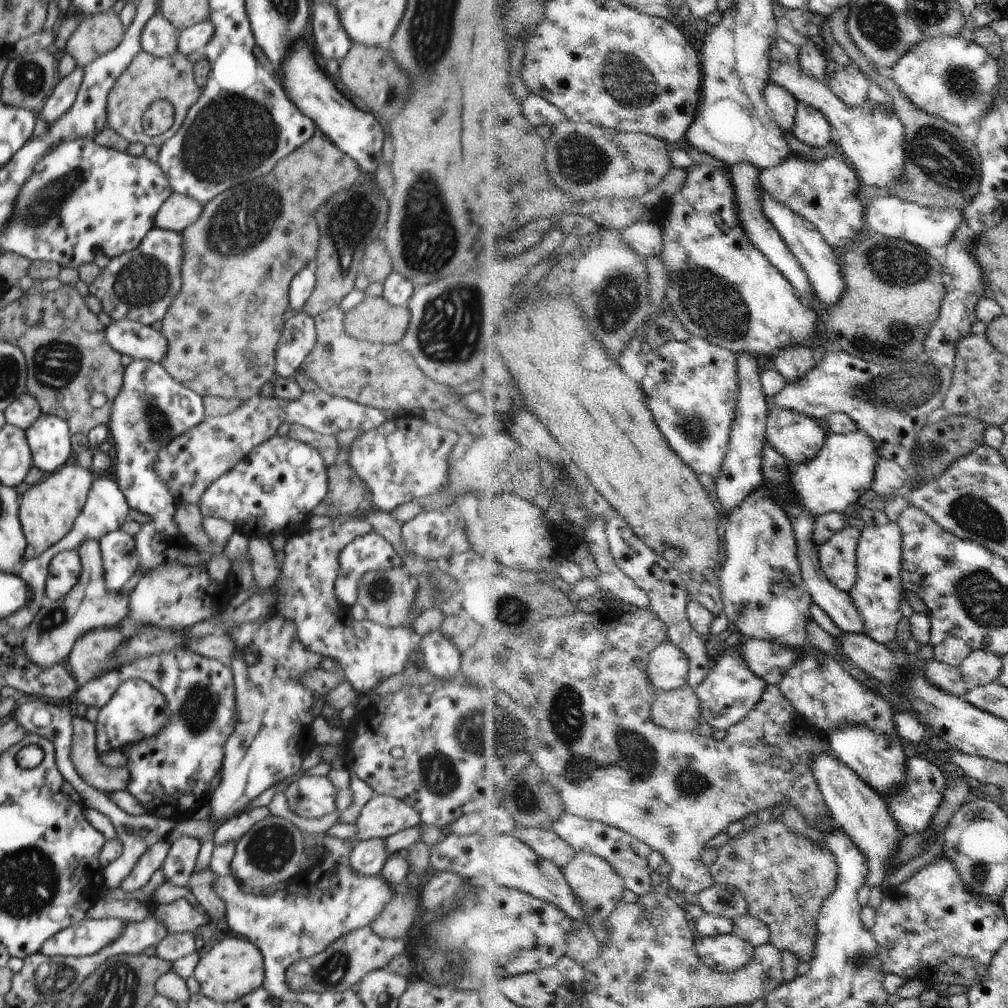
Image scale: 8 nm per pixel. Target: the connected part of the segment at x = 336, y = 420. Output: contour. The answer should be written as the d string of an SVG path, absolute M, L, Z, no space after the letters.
M322 389L314 390L314 392L303 392L300 400L296 398L296 400L290 400L290 402L281 398L256 395L242 402L238 408L226 415L205 416L198 426L194 426L186 434L180 434L178 438L174 438L170 444L166 444L158 452L159 458L156 458L156 462L154 462L154 470L164 480L164 484L168 486L170 494L174 496L176 507L181 503L198 504L202 494L208 490L208 486L214 480L218 480L222 474L230 472L252 448L256 448L265 440L272 438L276 434L277 426L282 424L282 422L288 422L290 425L302 425L318 434L336 435L338 432L342 432L342 430L362 430L363 432L368 432L372 428L380 428L380 424L386 422L386 417L384 417L381 409L364 406L347 398L332 396L332 394Z

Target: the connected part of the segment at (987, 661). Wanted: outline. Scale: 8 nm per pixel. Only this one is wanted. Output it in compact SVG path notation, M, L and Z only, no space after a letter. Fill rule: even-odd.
M974 649L959 666L968 688L987 685L996 680L1002 672L1002 658L982 649Z

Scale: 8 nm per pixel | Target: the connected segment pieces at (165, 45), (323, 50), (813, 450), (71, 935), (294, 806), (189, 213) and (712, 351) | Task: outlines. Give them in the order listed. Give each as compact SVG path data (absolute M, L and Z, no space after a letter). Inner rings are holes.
M158 10L146 22L146 26L142 30L142 36L140 36L141 50L156 58L172 56L172 54L179 52L177 48L179 33L177 28L174 28Z
M332 2L328 5L315 4L312 13L312 36L314 36L314 50L324 60L340 62L353 44L344 26L340 24L338 10Z
M777 406L769 416L770 442L794 464L806 464L818 458L829 435L817 418L800 410Z
M116 918L84 919L48 938L39 951L44 956L56 958L88 956L112 944L122 934L124 926L126 922Z
M302 776L294 780L286 790L288 808L303 819L322 818L332 814L336 808L336 794L339 790L325 776Z
M172 192L155 216L155 226L164 230L183 232L198 220L203 206L192 196Z
M693 337L688 342L670 341L651 354L648 375L642 386L646 388L652 412L656 412L656 418L660 420L660 428L664 428L664 434L672 440L672 448L676 448L676 452L696 468L696 472L710 474L717 481L724 472L724 462L730 456L740 402L740 362L736 353L702 337Z

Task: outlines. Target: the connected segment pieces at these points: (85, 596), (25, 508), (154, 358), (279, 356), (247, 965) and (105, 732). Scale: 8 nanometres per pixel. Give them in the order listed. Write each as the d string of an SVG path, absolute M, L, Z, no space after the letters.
M86 540L78 546L77 551L82 565L78 582L60 600L50 600L44 596L42 608L38 610L26 632L24 652L28 660L36 664L38 668L65 664L76 640L80 640L80 636L84 636L90 630L100 630L100 628L119 630L120 622L128 614L131 591L121 593L120 590L114 590L114 592L106 590L106 580L104 580L106 570L102 562L99 541Z
M70 461L23 493L19 501L19 519L27 544L25 560L40 556L70 532L76 517L85 505L94 479L91 470Z
M129 317L113 320L106 327L106 340L121 355L128 354L136 360L150 360L156 364L161 364L168 352L165 335Z
M304 309L300 310L284 323L275 352L275 372L284 378L293 377L314 346L316 346L314 319Z
M226 932L218 937L209 952L201 956L194 969L194 975L200 984L201 993L206 998L216 1002L234 1002L263 986L264 960L258 947L250 940Z
M140 679L125 680L117 684L116 692L108 695L103 705L99 707L99 713L95 721L96 752L100 759L103 753L120 751L126 754L126 746L140 742L144 738L156 736L162 732L162 728L168 724L171 711L165 696L152 688L149 682Z

